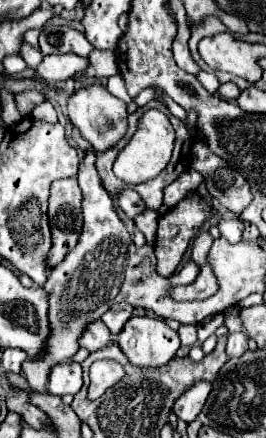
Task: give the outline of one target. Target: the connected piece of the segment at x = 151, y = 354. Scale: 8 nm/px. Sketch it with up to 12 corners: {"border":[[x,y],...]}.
{"border":[[130,317],[118,345],[132,365],[162,367],[180,337],[158,317]]}

